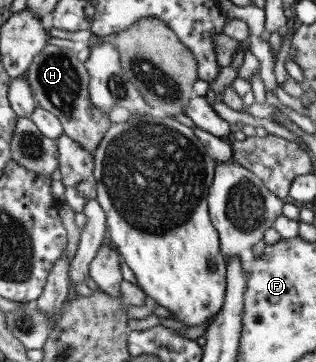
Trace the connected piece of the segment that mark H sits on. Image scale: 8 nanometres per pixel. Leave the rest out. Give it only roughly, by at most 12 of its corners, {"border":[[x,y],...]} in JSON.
{"border":[[47,45],[25,78],[94,155],[113,122],[77,49]]}

